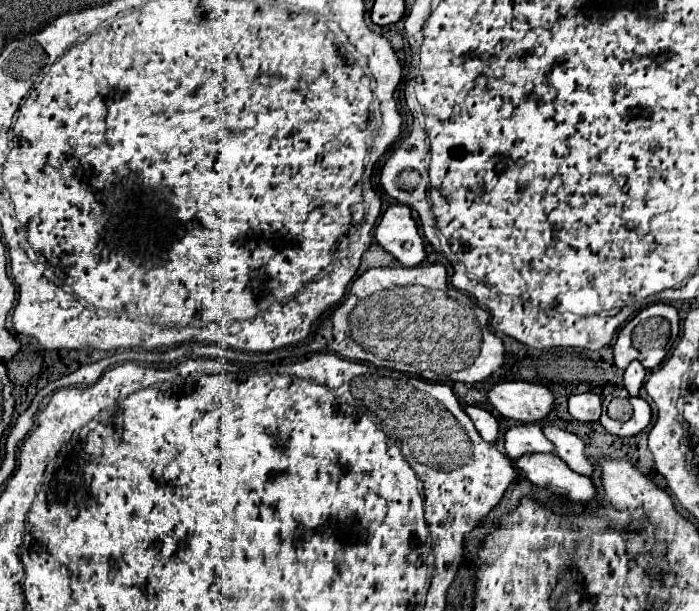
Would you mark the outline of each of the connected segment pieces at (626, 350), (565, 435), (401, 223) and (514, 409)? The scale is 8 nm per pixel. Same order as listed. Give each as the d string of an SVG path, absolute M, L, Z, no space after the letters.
M654 303L642 309L630 323L626 323L614 347L614 361L620 369L626 369L630 361L640 361L646 369L654 369L666 357L666 343L670 339L670 325L678 325L678 311L668 303Z
M544 425L542 427L542 433L546 435L546 439L554 445L554 451L556 455L576 473L580 475L590 475L592 473L592 463L586 455L586 447L584 447L584 441L574 435L574 433L568 433L568 431L562 431L558 427L552 427L552 425Z
M390 205L374 231L384 251L392 253L404 267L418 265L424 257L424 241L406 205Z
M506 381L496 383L488 391L488 403L500 415L518 423L538 423L550 413L554 395L542 385L526 381Z

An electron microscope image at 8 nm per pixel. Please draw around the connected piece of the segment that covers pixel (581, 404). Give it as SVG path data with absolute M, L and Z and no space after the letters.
M586 391L586 393L572 395L568 401L568 409L570 415L578 421L598 421L602 413L602 403L596 393Z

